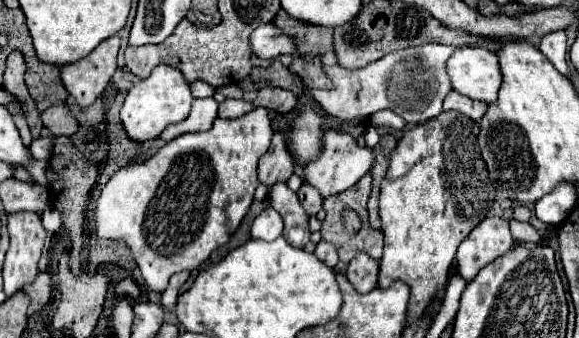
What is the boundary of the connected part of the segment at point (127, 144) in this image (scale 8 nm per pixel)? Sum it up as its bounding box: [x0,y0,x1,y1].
[99,91,165,185]

